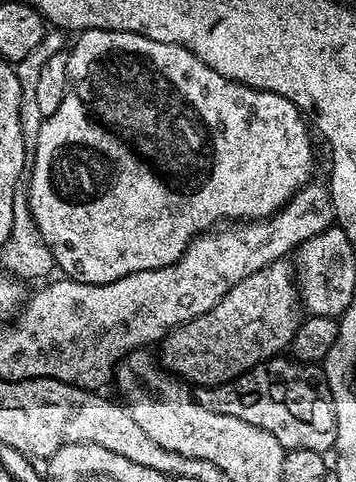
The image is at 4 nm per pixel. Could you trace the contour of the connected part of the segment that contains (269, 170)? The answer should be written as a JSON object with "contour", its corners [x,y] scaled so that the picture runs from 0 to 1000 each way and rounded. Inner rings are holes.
{"contour":[[[239,60],[213,77],[222,79],[211,95],[205,85],[188,110],[183,205],[171,205],[171,222],[160,222],[149,239],[121,245],[121,261],[93,284],[93,324],[81,334],[87,378],[76,384],[70,411],[87,452],[115,479],[115,496],[138,512],[163,564],[177,564],[169,568],[180,577],[242,591],[303,591],[385,562],[480,550],[508,537],[528,508],[562,483],[612,469],[629,454],[747,454],[764,442],[781,442],[837,392],[876,373],[874,349],[885,342],[885,317],[874,311],[876,270],[865,245],[812,205],[753,193],[747,185],[702,185],[669,168],[646,168],[520,98],[433,85],[393,68]]]}

